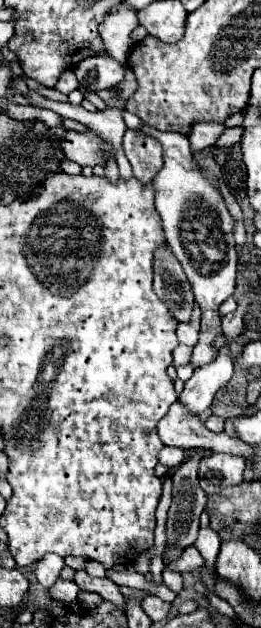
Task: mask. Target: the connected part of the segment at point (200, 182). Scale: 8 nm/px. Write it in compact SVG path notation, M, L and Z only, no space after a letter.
M142 124L146 134L158 139L164 149L164 167L152 179L156 189L156 211L162 217L162 227L170 249L180 261L196 297L196 303L202 309L202 331L200 341L194 347L192 363L202 367L216 357L214 339L220 337L220 315L218 307L234 293L236 275L238 275L238 253L234 243L234 217L230 215L222 193L212 185L208 175L198 167L190 149L188 137L176 132L158 131Z

